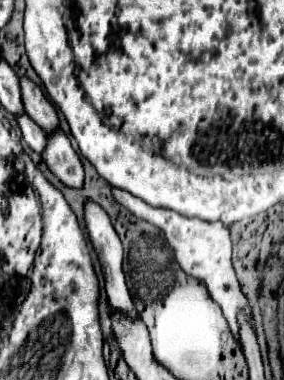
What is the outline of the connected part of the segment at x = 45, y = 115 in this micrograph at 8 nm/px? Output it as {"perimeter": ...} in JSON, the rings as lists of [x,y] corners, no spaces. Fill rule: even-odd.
{"perimeter":[[[20,78],[22,82],[22,100],[26,106],[26,114],[46,132],[52,134],[60,128],[60,120],[58,114],[54,110],[54,106],[46,100],[46,96],[42,94],[42,90],[28,78]]]}

